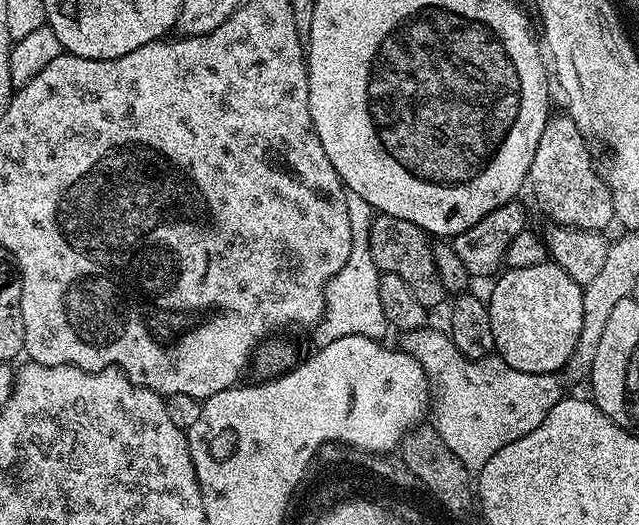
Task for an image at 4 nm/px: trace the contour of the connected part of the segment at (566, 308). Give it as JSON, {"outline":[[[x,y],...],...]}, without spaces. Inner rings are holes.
{"outline":[[[551,262],[508,268],[495,280],[486,303],[499,359],[514,370],[530,374],[559,373],[578,344],[578,334],[582,334],[584,289],[581,284]]]}

